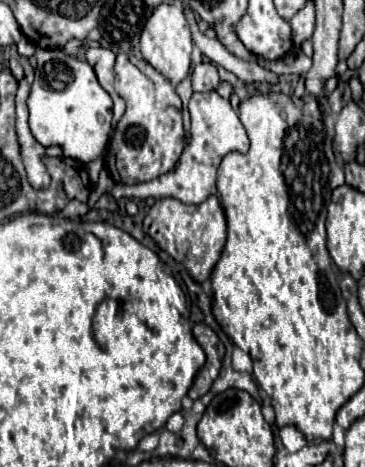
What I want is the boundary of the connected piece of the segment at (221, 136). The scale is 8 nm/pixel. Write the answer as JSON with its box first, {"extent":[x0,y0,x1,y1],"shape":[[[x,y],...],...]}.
{"extent":[111,92,249,204],"shape":[[[195,92],[187,106],[191,114],[189,124],[189,140],[183,148],[175,172],[165,174],[165,178],[157,178],[145,184],[125,186],[115,184],[111,194],[115,198],[177,198],[185,204],[201,204],[211,194],[217,192],[217,168],[225,154],[229,152],[247,152],[249,138],[245,126],[241,124],[237,110],[231,108],[229,100],[223,100],[217,92]]]}

